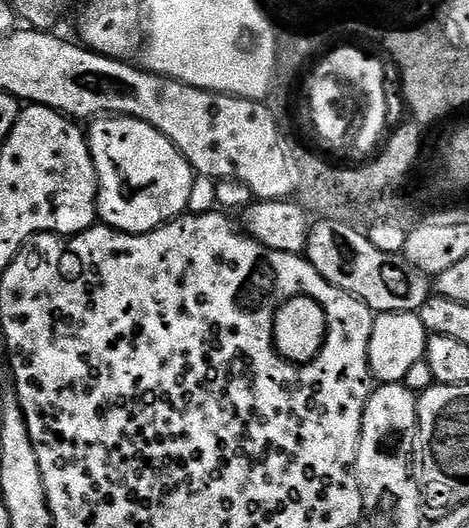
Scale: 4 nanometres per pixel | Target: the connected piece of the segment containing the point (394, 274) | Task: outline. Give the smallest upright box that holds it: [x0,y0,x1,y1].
[304,220,431,314]

